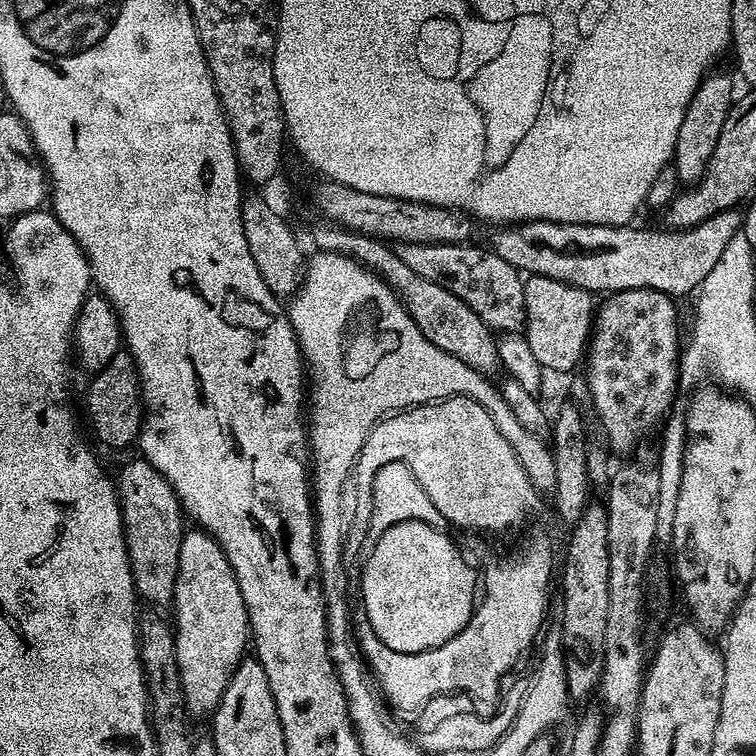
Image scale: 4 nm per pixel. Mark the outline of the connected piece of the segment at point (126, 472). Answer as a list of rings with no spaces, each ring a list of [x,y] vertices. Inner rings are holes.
[[[137,458],[128,463],[116,477],[117,501],[123,516],[124,540],[137,595],[153,607],[169,607],[176,585],[181,538],[184,533],[184,512],[176,492],[151,463]]]

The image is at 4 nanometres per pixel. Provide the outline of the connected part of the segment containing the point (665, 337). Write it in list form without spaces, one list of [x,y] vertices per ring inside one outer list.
[[[635,288],[625,292],[614,292],[607,297],[608,300],[604,305],[597,307],[594,312],[594,327],[590,335],[590,343],[586,349],[586,364],[588,362],[588,376],[586,383],[588,386],[588,396],[592,400],[592,408],[596,411],[596,416],[600,419],[600,428],[604,431],[604,436],[608,439],[607,447],[613,453],[632,452],[652,431],[659,429],[665,423],[668,411],[672,408],[672,403],[676,400],[676,388],[680,384],[680,357],[682,355],[682,340],[680,344],[680,328],[676,325],[676,304],[673,297],[668,296],[665,292],[650,290],[649,288]]]

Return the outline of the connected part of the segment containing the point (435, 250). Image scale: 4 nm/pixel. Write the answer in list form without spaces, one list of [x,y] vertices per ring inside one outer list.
[[[397,243],[394,251],[414,274],[422,274],[435,284],[443,284],[486,326],[496,334],[520,334],[526,322],[526,302],[524,301],[524,280],[510,262],[498,258],[498,254],[484,248],[471,248],[471,243],[463,244],[402,244]]]

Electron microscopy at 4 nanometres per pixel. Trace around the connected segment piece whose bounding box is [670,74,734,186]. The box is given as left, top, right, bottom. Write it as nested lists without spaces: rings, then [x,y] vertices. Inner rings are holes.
[[[709,74],[697,86],[682,118],[682,126],[678,126],[678,142],[670,161],[676,169],[676,179],[681,185],[699,185],[714,154],[714,146],[718,146],[718,134],[722,134],[722,126],[726,126],[726,118],[733,103],[732,80],[728,76]]]

